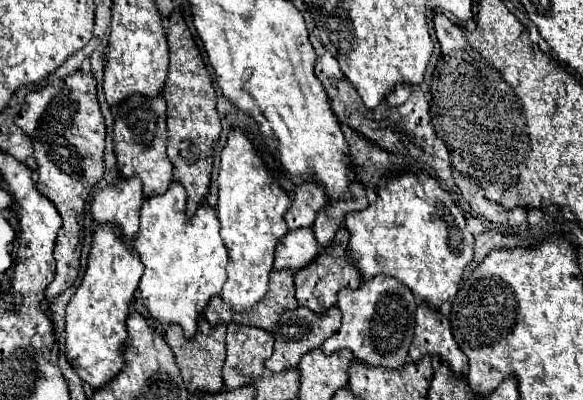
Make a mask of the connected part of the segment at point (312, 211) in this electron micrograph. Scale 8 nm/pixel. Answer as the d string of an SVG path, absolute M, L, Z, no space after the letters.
M298 186L294 190L294 200L290 210L286 212L284 220L288 224L290 230L298 230L298 228L310 228L314 224L314 218L318 216L318 212L322 210L322 206L326 206L326 194L322 186Z

